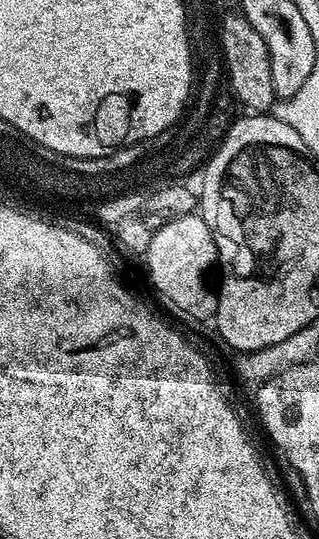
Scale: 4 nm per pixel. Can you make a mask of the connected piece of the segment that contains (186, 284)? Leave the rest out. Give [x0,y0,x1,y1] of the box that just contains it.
[143,214,217,320]

